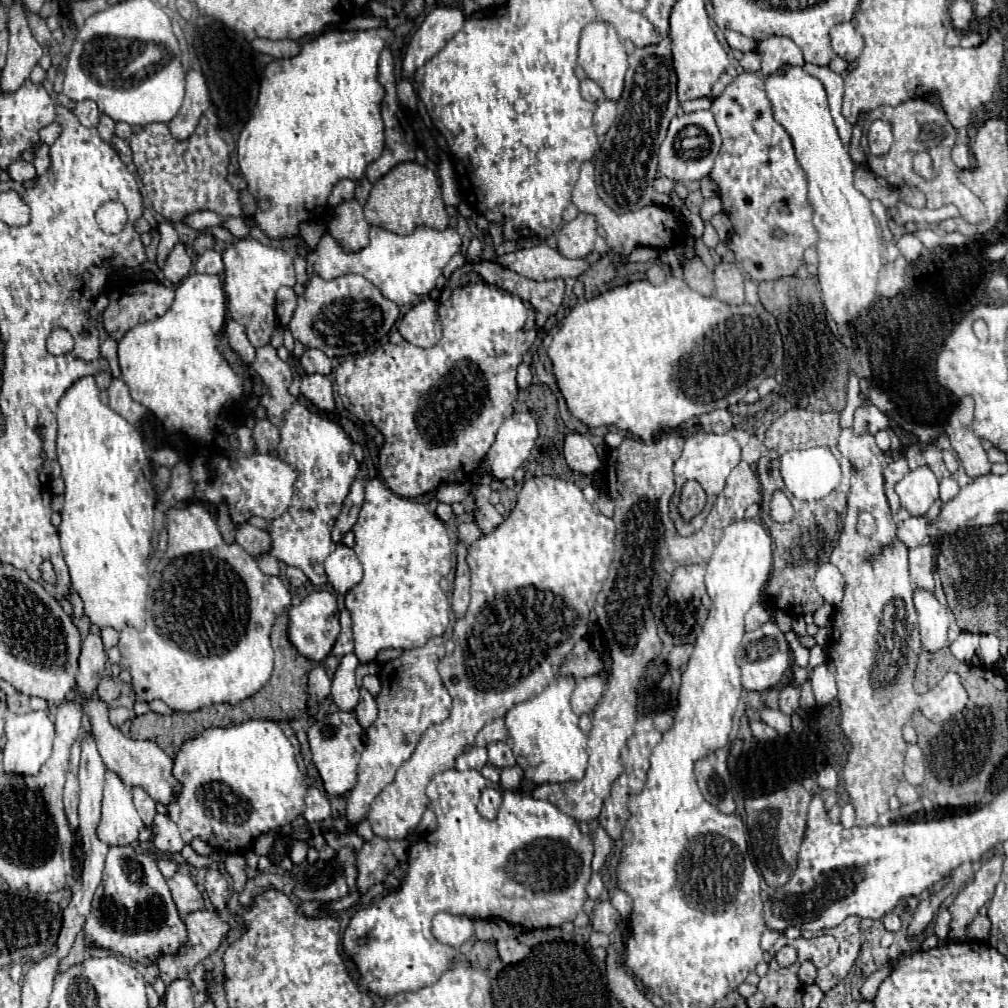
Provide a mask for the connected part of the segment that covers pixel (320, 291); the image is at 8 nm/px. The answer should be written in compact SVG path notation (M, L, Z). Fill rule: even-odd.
M313 276L305 292L297 298L297 310L289 322L293 336L307 348L319 348L329 358L367 354L379 346L399 318L399 306L387 300L367 278L341 276L323 280Z

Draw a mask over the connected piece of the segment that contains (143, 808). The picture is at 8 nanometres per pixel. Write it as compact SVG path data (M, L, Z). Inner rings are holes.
M133 786L131 792L133 792L133 802L135 802L135 808L137 808L141 820L149 826L151 820L153 820L153 816L157 814L153 798L149 798L149 794L143 788L139 788L139 786Z

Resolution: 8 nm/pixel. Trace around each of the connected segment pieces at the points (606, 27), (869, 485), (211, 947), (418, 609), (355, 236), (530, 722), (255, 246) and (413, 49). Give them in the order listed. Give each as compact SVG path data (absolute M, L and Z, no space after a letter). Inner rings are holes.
M595 20L583 28L581 40L579 40L579 66L585 70L585 74L591 80L595 80L603 88L603 92L609 100L619 100L619 96L623 92L625 72L627 72L627 54L625 54L619 34L615 32L615 28L609 22Z
M847 428L841 432L841 438L839 438L839 450L843 456L847 456L853 464L853 473L850 476L850 492L849 492L849 506L847 506L847 514L845 514L845 520L843 520L843 532L841 532L841 538L839 538L839 546L833 550L831 554L831 564L835 564L843 578L845 578L845 596L841 600L841 604L837 606L837 612L835 612L835 618L833 618L833 634L831 634L831 640L835 642L829 642L829 650L827 650L827 656L829 660L833 662L835 670L837 670L837 688L838 688L838 701L839 708L841 711L841 721L838 722L835 730L841 728L841 732L845 732L845 736L849 738L849 756L847 756L847 764L845 764L845 770L835 770L837 776L839 776L839 782L837 782L837 788L823 788L823 790L833 790L829 792L832 795L832 807L825 805L823 798L823 806L829 814L829 818L837 824L841 822L841 812L843 812L843 806L855 806L855 814L857 814L857 820L855 824L857 826L889 826L889 824L897 824L898 820L907 819L917 813L928 813L931 812L935 807L944 807L943 804L947 804L947 794L943 794L941 786L939 786L939 780L935 780L935 776L931 774L929 770L929 764L927 764L927 758L925 754L921 752L919 748L919 736L917 736L917 742L907 742L905 744L905 736L903 736L903 726L911 720L911 714L915 714L915 710L919 710L919 698L921 698L920 693L917 692L916 686L931 686L937 685L941 680L943 680L943 675L949 672L955 672L959 676L963 686L963 678L961 678L961 668L967 666L971 668L970 665L963 664L963 660L957 660L951 652L951 648L943 648L935 653L929 653L927 651L921 652L921 644L919 644L919 628L917 628L917 612L915 612L915 606L913 606L913 586L911 586L911 580L909 580L909 570L907 570L907 546L903 542L897 542L897 524L893 520L893 514L889 510L889 502L885 498L885 480L883 480L883 470L885 466L889 464L887 456L881 452L881 448L875 444L875 436L873 434L853 434L853 428ZM865 510L869 514L873 514L875 518L876 531L875 536L871 538L865 538L861 534L857 534L855 530L855 524L857 524L857 514Z
M209 910L191 912L183 918L183 922L187 926L187 940L181 944L179 952L175 956L161 954L157 958L157 968L161 972L159 976L165 984L169 984L175 978L183 978L201 960L213 954L229 930L221 916Z
M371 478L365 486L365 502L359 520L353 526L355 554L363 564L363 580L345 596L345 608L353 618L355 656L359 662L373 662L387 648L419 648L433 636L443 636L449 624L449 600L439 586L439 580L451 570L451 540L443 522L429 510L429 504L403 502L393 492L383 492L383 482Z
M355 198L349 202L341 202L341 206L337 206L333 212L329 232L345 246L345 250L359 250L367 246L369 222L363 216L363 206Z
M545 656L543 672L549 678L545 690L527 702L515 704L505 718L509 740L517 764L523 768L525 778L535 784L561 784L569 780L581 780L587 766L587 734L579 728L579 716L573 714L571 694L575 686L573 676L559 678L559 662L555 664L555 656Z
M253 238L237 240L235 244L229 244L229 248L223 252L225 262L225 282L223 290L227 294L227 308L229 314L243 326L247 326L247 336L255 348L269 342L271 332L277 328L275 320L275 296L281 286L291 286L295 280L293 270L293 258L273 246L265 246Z
M451 6L433 8L425 16L423 24L417 28L407 46L403 70L413 72L421 68L429 58L433 58L433 54L437 54L445 46L445 42L449 42L449 38L453 38L453 34L457 34L457 30L461 30L463 22L465 16L459 8Z

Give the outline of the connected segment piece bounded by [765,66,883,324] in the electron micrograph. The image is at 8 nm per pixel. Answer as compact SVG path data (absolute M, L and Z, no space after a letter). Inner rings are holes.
M783 66L779 74L771 74L765 78L767 98L773 104L773 118L787 130L793 140L793 148L801 168L807 174L809 182L809 204L813 206L813 224L819 232L817 256L819 256L819 286L823 292L823 304L827 312L833 316L837 324L851 322L859 316L861 310L867 310L875 298L877 272L883 266L883 240L871 212L869 200L853 186L855 182L855 162L839 140L837 128L833 124L827 94L819 78L805 72L801 66Z

